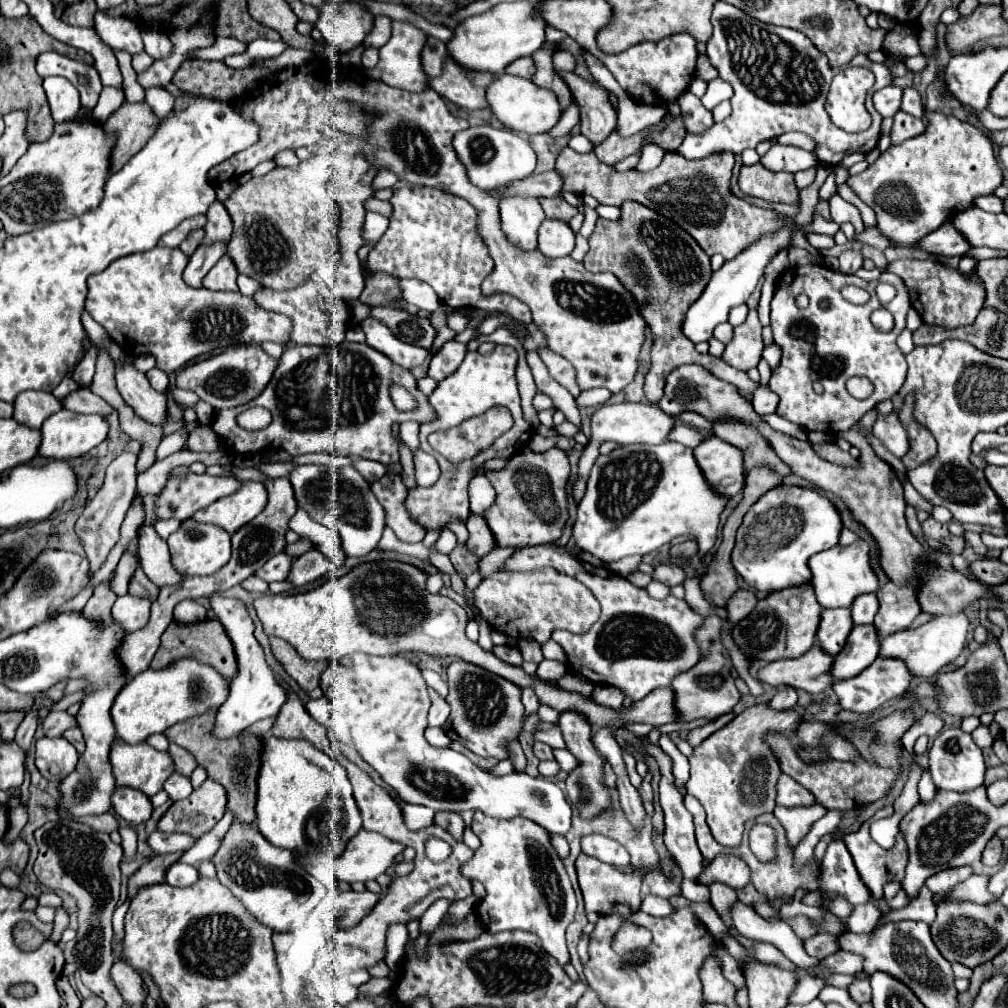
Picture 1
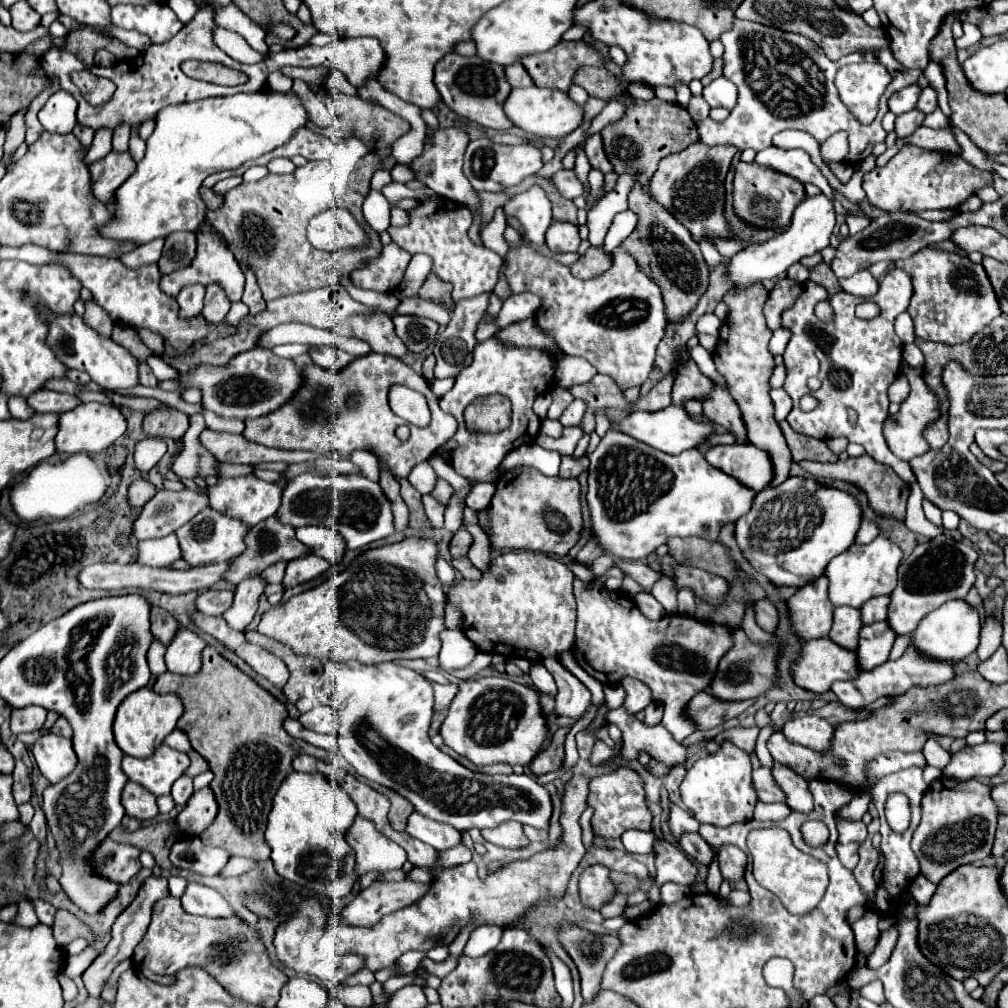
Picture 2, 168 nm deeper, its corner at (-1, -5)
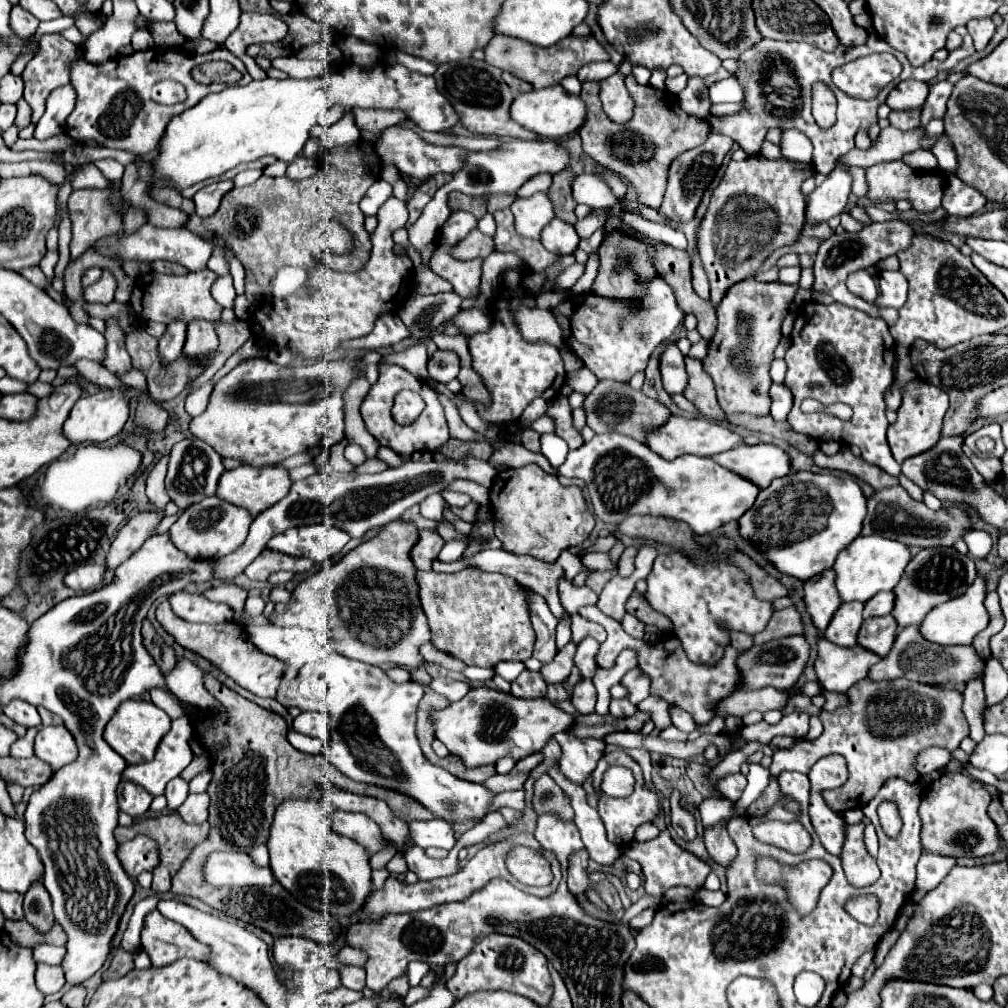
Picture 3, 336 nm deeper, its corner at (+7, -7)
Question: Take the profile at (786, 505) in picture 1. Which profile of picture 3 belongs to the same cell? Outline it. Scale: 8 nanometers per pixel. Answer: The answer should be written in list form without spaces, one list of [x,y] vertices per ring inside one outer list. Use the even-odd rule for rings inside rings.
[[[791,472],[759,492],[753,508],[739,518],[739,530],[781,572],[809,580],[831,568],[837,554],[861,534],[865,514],[867,498],[853,478]]]

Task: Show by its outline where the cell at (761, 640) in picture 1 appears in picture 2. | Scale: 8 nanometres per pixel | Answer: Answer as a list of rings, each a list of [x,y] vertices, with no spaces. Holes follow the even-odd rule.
[[[827,578],[799,588],[789,600],[789,622],[797,638],[825,638],[833,624],[833,604],[827,598]]]

